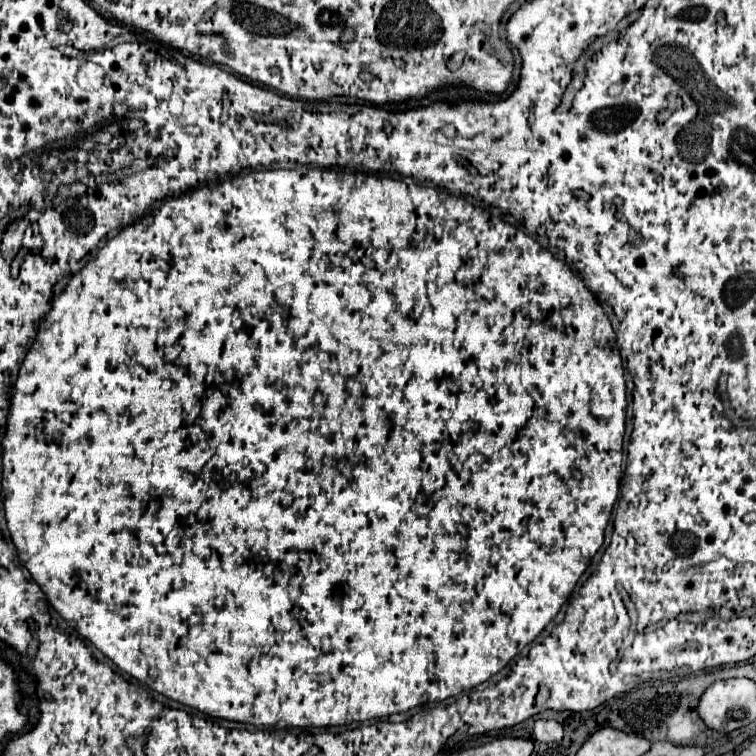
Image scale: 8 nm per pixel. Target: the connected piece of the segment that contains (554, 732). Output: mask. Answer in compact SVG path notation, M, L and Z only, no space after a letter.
M537 720L533 736L539 742L559 742L563 738L563 726L555 720Z

